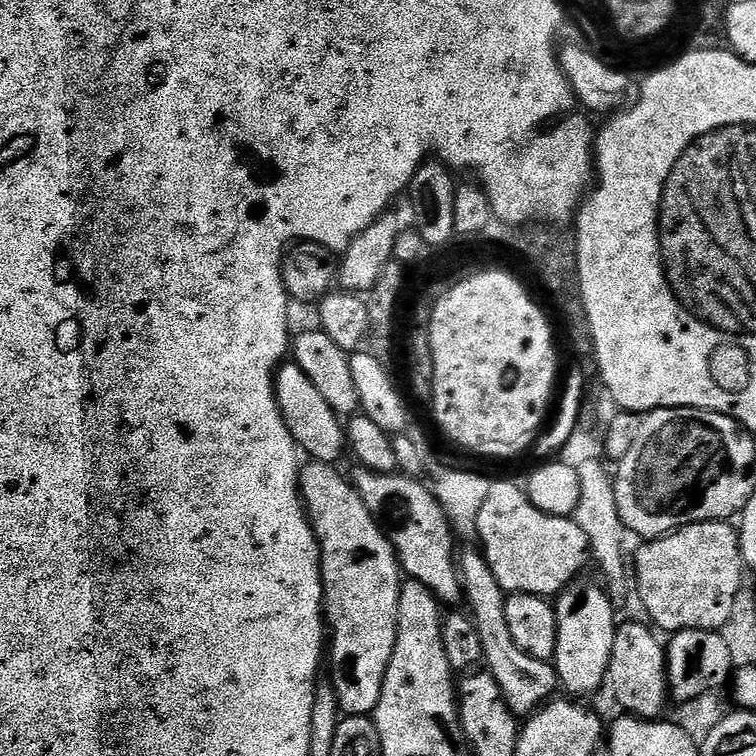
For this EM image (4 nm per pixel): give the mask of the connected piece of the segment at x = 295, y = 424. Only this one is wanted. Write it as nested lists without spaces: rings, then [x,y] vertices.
[[[285,362],[276,369],[276,401],[280,407],[282,418],[286,422],[286,430],[296,439],[305,457],[317,464],[335,465],[336,460],[346,456],[346,428],[341,417],[322,398],[322,393],[306,378],[306,370],[302,370],[295,362]]]

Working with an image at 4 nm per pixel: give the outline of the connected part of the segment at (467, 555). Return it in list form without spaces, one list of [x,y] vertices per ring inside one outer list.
[[[479,547],[468,548],[459,553],[458,567],[460,582],[466,593],[467,611],[478,626],[478,638],[482,638],[484,651],[483,663],[486,670],[498,682],[502,690],[502,698],[506,698],[506,706],[517,718],[527,718],[544,707],[558,692],[556,668],[552,662],[539,660],[514,642],[510,635],[510,626],[506,622],[506,593],[504,587],[494,578],[494,570],[490,570],[488,560]]]

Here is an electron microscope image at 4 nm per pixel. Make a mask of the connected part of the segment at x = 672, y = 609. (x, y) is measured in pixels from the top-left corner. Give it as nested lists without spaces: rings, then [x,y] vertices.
[[[707,520],[701,524],[688,524],[666,536],[657,536],[641,544],[644,545],[636,556],[636,570],[634,566],[634,588],[638,593],[638,600],[640,598],[648,611],[647,619],[661,633],[675,634],[686,630],[715,632],[727,624],[746,575],[744,559],[740,556],[740,537],[731,523]]]

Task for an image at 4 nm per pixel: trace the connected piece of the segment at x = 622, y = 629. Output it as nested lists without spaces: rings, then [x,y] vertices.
[[[621,623],[617,627],[607,683],[612,684],[612,692],[625,713],[639,716],[641,720],[658,720],[665,715],[664,707],[670,704],[668,658],[662,640],[660,644],[661,637],[644,624]]]

